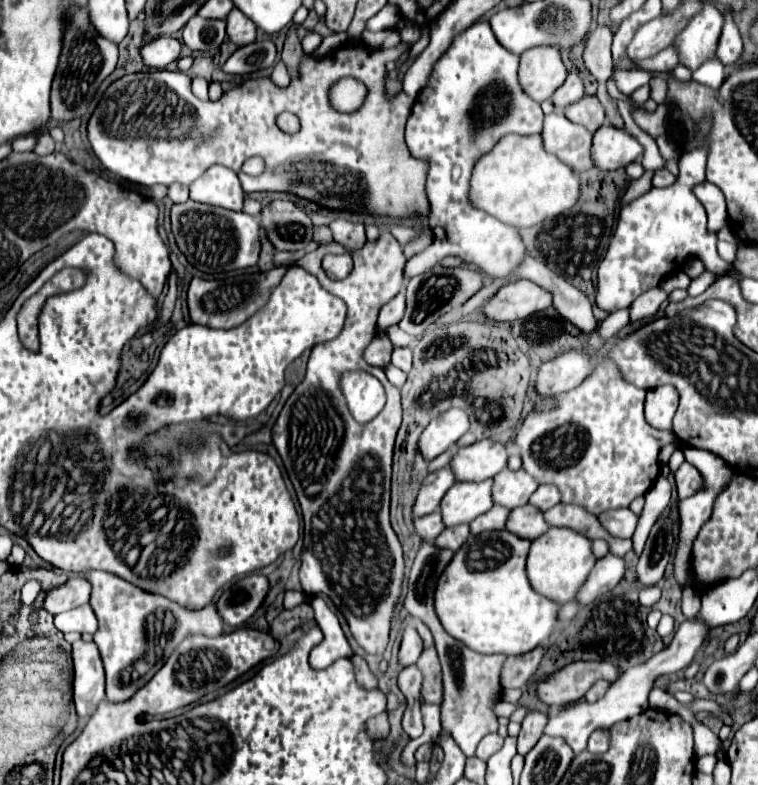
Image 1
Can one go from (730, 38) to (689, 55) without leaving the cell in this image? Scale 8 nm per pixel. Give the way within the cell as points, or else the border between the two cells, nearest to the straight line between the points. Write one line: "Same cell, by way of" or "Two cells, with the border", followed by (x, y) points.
Two cells, with the border (715, 55), (718, 47), (718, 40), (724, 23), (724, 17), (721, 13), (722, 8)

